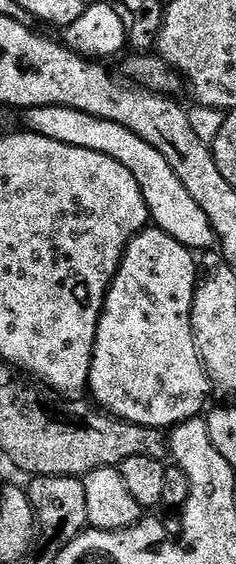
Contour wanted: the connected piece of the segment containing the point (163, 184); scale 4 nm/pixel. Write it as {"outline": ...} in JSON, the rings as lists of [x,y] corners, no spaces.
{"outline":[[[33,107],[22,110],[21,117],[30,132],[45,139],[69,143],[69,147],[85,147],[85,151],[97,151],[101,155],[109,155],[109,159],[117,159],[117,163],[121,163],[121,167],[127,168],[133,179],[137,179],[137,187],[141,187],[141,195],[145,195],[147,215],[154,228],[165,231],[165,235],[177,239],[177,243],[192,251],[216,248],[215,232],[205,211],[201,211],[193,195],[189,195],[181,179],[177,179],[168,161],[153,146],[145,143],[141,135],[133,135],[133,131],[129,131],[129,127],[121,127],[121,123],[109,123],[109,119],[97,119],[97,115],[85,115],[85,111],[71,107]]]}

